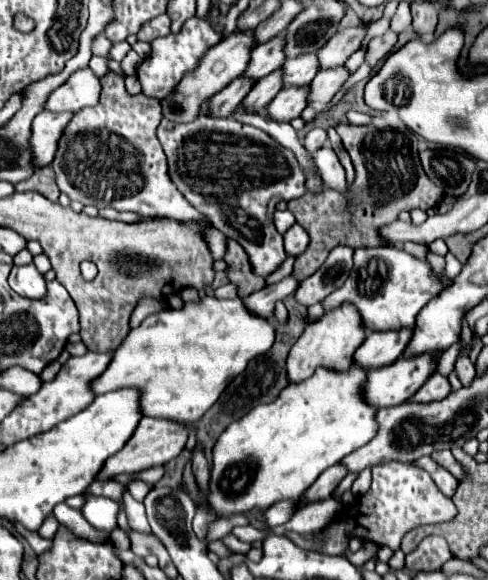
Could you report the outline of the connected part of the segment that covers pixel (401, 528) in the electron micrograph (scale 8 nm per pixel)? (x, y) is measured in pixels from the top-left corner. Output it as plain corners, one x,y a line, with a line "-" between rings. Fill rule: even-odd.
388,461
386,465
372,467
370,489
360,495
360,501
354,499
352,505
342,509
340,515
326,525
322,535
286,533
286,537
290,537
290,541
294,541
300,549
314,549
326,555
344,555
348,541
354,537
360,541
370,541
378,547
390,547
392,551
398,551
400,541
408,531
426,523
448,523
454,517
456,505
452,505
452,499
436,489
436,483
426,471
422,471
414,463

